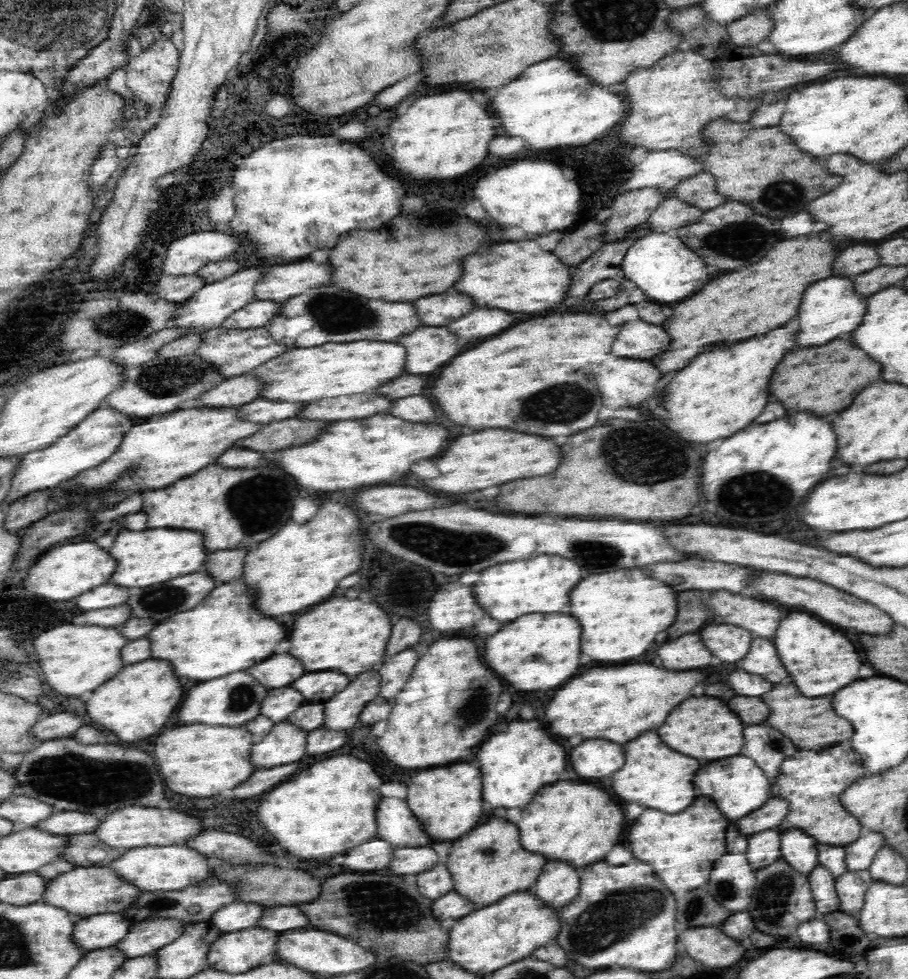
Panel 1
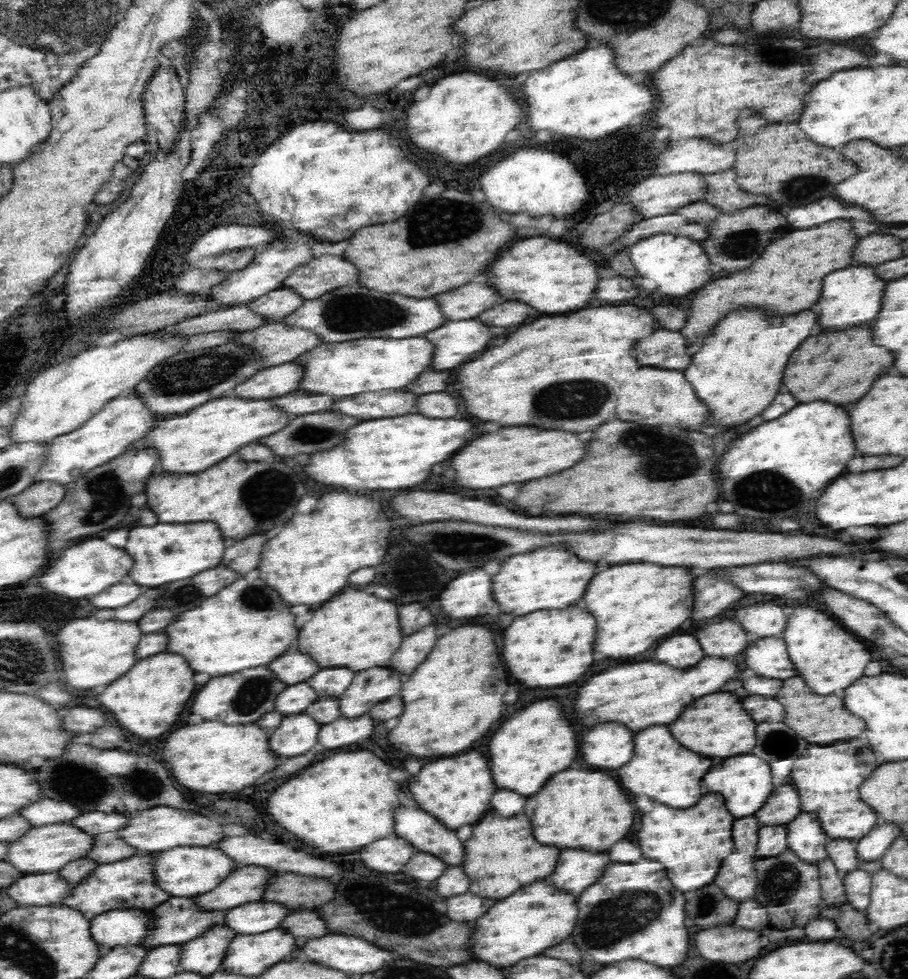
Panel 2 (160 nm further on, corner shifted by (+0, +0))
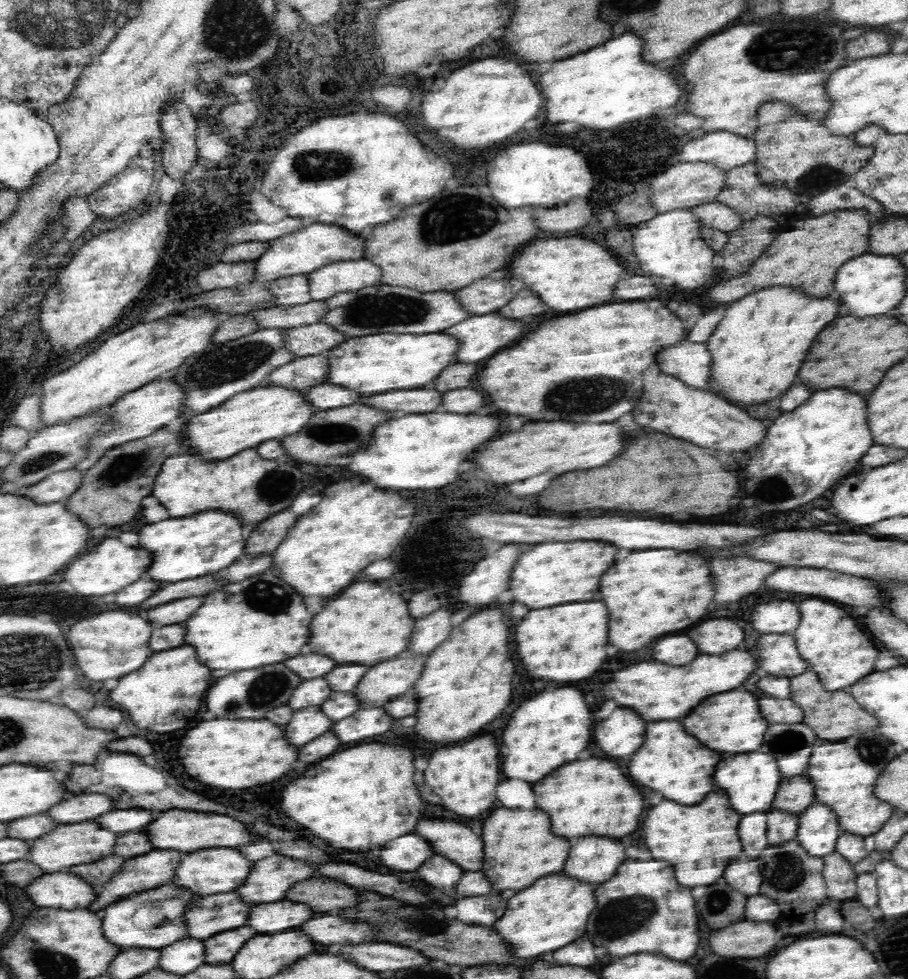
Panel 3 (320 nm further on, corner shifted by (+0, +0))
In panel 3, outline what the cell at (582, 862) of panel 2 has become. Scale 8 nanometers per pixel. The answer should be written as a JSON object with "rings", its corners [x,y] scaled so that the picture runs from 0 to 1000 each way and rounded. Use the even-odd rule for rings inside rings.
{"rings":[[[637,856],[628,866],[621,893],[643,901],[661,903],[676,895],[676,889],[689,878],[689,868],[681,858],[672,856]]]}

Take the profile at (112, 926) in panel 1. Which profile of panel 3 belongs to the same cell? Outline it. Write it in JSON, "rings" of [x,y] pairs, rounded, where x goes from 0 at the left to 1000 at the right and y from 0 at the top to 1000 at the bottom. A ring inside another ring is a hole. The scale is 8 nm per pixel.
{"rings":[[[187,901],[172,908],[148,912],[143,916],[116,927],[112,938],[115,957],[132,968],[178,968],[189,962],[207,957],[207,945],[203,939],[203,930],[207,923],[219,919],[220,915],[209,908],[198,908]]]}

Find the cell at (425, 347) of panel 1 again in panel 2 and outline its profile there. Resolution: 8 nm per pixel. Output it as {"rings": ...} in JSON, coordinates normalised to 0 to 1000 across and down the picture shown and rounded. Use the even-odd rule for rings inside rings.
{"rings":[[[507,327],[491,329],[471,339],[469,345],[480,353],[478,378],[496,378],[513,370],[513,366],[522,366],[524,360],[535,358],[544,341],[529,327]]]}

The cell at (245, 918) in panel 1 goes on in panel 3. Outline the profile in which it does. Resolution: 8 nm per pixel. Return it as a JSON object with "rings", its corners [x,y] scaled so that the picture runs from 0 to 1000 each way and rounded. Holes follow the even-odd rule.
{"rings":[[[311,918],[276,926],[275,936],[271,936],[269,945],[275,946],[283,954],[302,954],[328,948],[333,942],[337,942],[337,938],[344,938],[346,934],[338,923]]]}

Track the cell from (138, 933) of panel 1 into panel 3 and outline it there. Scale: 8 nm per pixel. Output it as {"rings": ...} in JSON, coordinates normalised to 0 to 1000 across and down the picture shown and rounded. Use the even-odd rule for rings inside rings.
{"rings":[[[260,911],[220,916],[203,930],[207,956],[225,961],[241,952],[267,946],[276,926],[278,923],[267,920]]]}

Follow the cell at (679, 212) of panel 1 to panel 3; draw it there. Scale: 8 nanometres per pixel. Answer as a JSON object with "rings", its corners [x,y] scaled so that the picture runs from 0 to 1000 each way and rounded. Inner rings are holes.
{"rings":[[[791,205],[762,211],[762,218],[769,220],[775,232],[787,233],[800,238],[815,233],[818,227],[815,219]]]}

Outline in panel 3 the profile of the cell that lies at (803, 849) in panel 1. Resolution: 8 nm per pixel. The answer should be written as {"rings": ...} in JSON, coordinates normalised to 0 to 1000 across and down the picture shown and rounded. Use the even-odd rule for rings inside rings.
{"rings":[[[896,818],[880,832],[877,857],[890,872],[909,875],[920,869],[921,860],[926,853],[923,835],[919,827]]]}

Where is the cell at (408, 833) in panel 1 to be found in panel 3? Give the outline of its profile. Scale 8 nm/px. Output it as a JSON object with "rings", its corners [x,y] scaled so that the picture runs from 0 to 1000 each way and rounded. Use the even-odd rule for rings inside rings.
{"rings":[[[463,838],[460,846],[465,856],[474,861],[477,870],[496,877],[507,884],[511,890],[524,891],[531,887],[531,856],[522,852],[515,844],[498,840],[498,838]]]}

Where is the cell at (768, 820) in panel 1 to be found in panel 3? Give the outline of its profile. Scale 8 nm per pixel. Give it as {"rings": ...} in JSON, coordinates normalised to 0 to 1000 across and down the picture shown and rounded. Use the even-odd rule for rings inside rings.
{"rings":[[[888,790],[884,791],[885,793],[863,795],[850,821],[855,827],[881,832],[898,818],[896,803],[892,803],[892,795],[888,795]]]}

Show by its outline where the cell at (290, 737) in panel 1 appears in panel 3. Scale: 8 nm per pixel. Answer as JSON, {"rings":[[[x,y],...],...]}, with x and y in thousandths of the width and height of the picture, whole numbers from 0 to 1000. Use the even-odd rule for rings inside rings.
{"rings":[[[339,721],[335,725],[328,725],[319,740],[315,742],[315,752],[324,762],[335,762],[337,758],[344,758],[348,752],[361,748],[366,737],[359,733],[357,727],[352,727],[350,721]]]}

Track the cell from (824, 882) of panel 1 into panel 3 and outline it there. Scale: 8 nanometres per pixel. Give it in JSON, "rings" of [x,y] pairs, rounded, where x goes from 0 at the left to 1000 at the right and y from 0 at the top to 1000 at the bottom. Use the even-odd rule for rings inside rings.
{"rings":[[[919,869],[911,872],[907,877],[906,894],[910,900],[910,913],[922,922],[941,918],[943,916],[943,897],[938,882]]]}

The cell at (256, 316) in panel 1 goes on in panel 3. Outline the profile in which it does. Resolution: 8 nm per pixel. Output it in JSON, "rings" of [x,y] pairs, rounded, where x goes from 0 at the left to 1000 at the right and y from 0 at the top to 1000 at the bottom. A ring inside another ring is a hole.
{"rings":[[[338,280],[307,284],[295,290],[304,313],[328,313],[344,306]]]}

